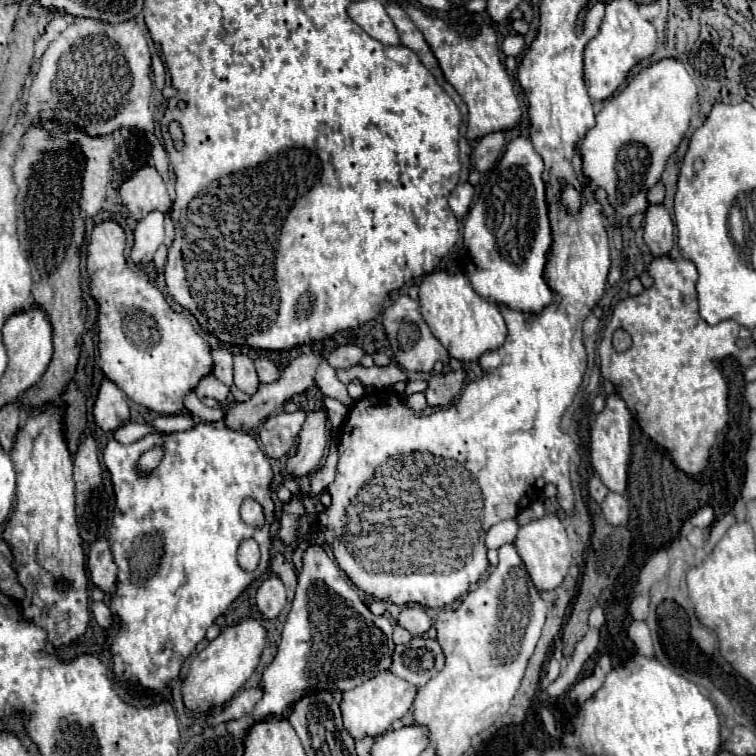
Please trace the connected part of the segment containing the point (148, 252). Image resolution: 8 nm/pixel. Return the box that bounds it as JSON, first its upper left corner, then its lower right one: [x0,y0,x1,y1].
[130,211,164,263]

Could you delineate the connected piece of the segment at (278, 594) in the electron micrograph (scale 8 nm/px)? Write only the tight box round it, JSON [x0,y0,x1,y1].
[256,575,286,619]

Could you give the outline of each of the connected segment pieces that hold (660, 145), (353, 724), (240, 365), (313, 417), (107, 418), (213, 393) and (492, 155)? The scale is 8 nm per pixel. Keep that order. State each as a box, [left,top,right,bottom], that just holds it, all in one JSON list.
[[580,57,696,221],[340,671,418,739],[234,353,260,395],[288,407,328,477],[92,377,130,433],[194,373,230,403],[472,131,506,173]]

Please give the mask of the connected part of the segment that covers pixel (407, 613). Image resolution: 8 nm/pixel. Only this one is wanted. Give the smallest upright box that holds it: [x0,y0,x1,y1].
[396,607,432,635]

